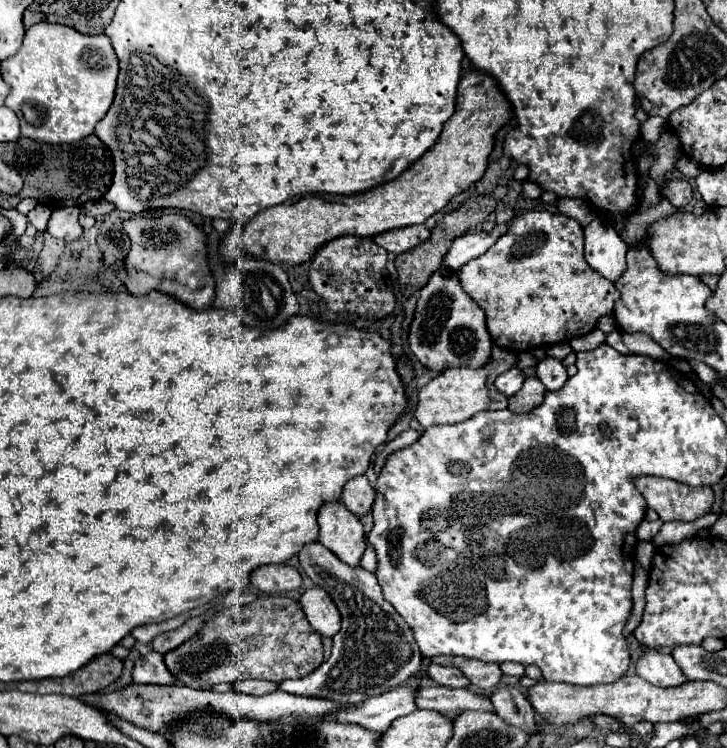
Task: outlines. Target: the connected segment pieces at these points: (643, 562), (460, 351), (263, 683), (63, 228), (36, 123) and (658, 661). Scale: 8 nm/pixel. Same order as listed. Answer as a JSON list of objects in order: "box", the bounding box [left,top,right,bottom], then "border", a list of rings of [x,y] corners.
[{"box":[635,540,655,570],"border":[[[637,540],[637,546],[635,546],[635,560],[639,562],[639,566],[643,566],[645,570],[649,568],[649,562],[653,558],[653,550],[655,546],[651,542],[645,542],[645,540]]]},{"box":[409,270,493,370],"border":[[[437,270],[429,282],[421,288],[421,296],[415,306],[415,318],[409,326],[409,348],[417,356],[417,360],[429,368],[429,370],[447,370],[447,368],[481,368],[487,366],[491,360],[491,348],[493,342],[489,338],[487,326],[485,326],[485,314],[483,310],[473,302],[473,298],[467,298],[467,294],[461,290],[461,282],[457,274],[449,274],[449,270]]]},{"box":[233,680,277,696],"border":[[[237,680],[233,684],[233,688],[237,692],[243,692],[243,694],[261,696],[261,694],[267,694],[267,692],[277,690],[277,684],[275,682],[267,682],[267,680]]]},{"box":[47,208,83,242],"border":[[[55,208],[49,224],[47,224],[47,232],[55,238],[63,238],[67,242],[73,242],[81,236],[83,228],[77,222],[79,216],[79,208]]]},{"box":[1,22,119,144],"border":[[[39,22],[25,32],[19,52],[13,58],[1,62],[3,80],[11,86],[5,106],[19,116],[21,134],[27,138],[49,144],[79,142],[93,134],[95,124],[107,114],[115,96],[117,72],[119,72],[117,56],[111,46],[111,40],[105,34],[87,36],[61,24]]]},{"box":[635,652,689,686],"border":[[[645,652],[641,654],[641,658],[635,662],[635,670],[637,674],[655,684],[655,686],[681,686],[685,682],[689,682],[685,676],[681,676],[679,666],[675,664],[675,660],[669,654],[661,654],[661,652]]]}]

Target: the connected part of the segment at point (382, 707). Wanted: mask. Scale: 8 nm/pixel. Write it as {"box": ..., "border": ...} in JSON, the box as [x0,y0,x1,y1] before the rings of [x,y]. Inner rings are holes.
{"box":[329,686,419,732],"border":[[[397,686],[389,690],[389,694],[367,698],[361,706],[341,714],[341,718],[329,718],[329,722],[341,722],[341,724],[349,722],[375,732],[385,732],[395,718],[407,716],[417,710],[415,704],[417,692],[419,686]]]}

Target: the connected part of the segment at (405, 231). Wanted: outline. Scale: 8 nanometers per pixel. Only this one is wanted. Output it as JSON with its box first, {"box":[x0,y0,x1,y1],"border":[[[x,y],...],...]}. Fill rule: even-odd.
{"box":[373,224,429,254],"border":[[[419,224],[419,226],[405,226],[405,228],[395,228],[389,232],[383,232],[379,236],[373,238],[375,244],[379,244],[381,248],[385,248],[387,252],[393,254],[403,254],[415,246],[419,246],[421,242],[425,242],[429,238],[429,230],[427,226]]]}

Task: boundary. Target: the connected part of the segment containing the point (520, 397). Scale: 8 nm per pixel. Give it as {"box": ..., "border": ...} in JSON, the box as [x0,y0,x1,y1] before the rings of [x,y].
{"box":[507,376,545,414],"border":[[[529,376],[529,378],[525,378],[521,390],[509,398],[509,406],[507,408],[511,412],[517,412],[517,414],[529,412],[537,404],[543,402],[543,398],[545,398],[543,394],[545,394],[545,386],[541,384],[541,380],[537,376]]]}

